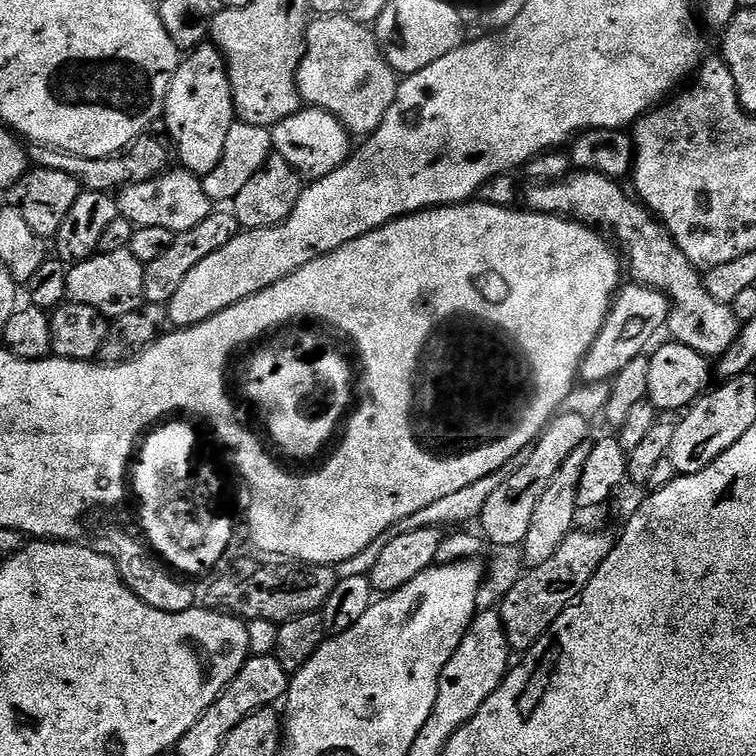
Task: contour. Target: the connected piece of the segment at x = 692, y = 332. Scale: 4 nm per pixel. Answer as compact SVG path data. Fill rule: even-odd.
M573 170L562 179L549 184L529 183L525 192L523 189L522 200L528 203L525 205L533 212L547 212L549 216L579 220L580 223L587 224L597 230L603 229L618 245L623 263L626 265L627 275L629 272L632 275L629 277L635 283L643 284L646 288L654 288L668 297L671 308L666 328L667 331L672 331L671 339L675 343L690 346L690 350L698 350L706 358L719 358L736 341L736 336L742 327L741 321L737 320L729 305L719 304L714 298L710 298L701 273L688 261L686 254L682 254L682 250L672 240L667 228L648 211L643 203L637 202L631 195L628 197L616 184L619 183L613 177L604 176L601 172Z

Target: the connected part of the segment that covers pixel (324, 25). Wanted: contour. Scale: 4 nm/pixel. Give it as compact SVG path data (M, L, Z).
M317 15L309 23L308 32L304 36L304 56L300 59L295 87L300 88L305 105L334 114L353 137L367 138L374 130L378 130L382 118L386 118L386 110L390 110L394 102L398 74L386 62L380 44L376 41L376 33L369 25L341 16Z

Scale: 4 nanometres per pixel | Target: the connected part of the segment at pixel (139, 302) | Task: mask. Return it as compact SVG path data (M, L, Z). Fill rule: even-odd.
M127 250L122 252L100 252L89 260L69 267L66 278L67 299L73 304L94 306L109 318L130 314L146 303L144 299L144 265Z

